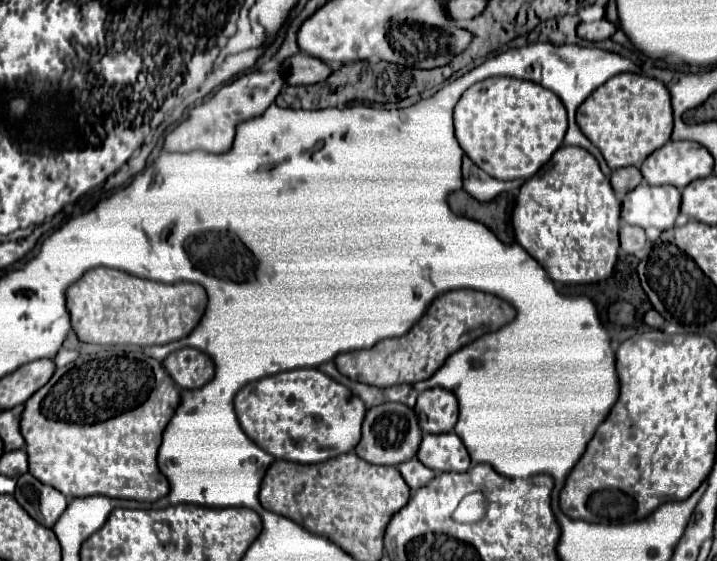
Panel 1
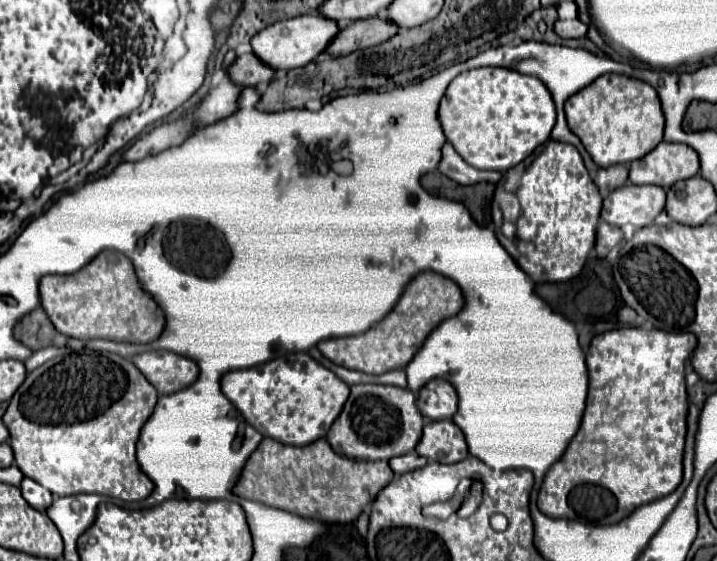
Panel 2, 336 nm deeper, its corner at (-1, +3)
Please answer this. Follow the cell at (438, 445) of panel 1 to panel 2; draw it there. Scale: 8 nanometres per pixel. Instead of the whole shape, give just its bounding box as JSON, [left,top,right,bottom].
[416,420,468,464]

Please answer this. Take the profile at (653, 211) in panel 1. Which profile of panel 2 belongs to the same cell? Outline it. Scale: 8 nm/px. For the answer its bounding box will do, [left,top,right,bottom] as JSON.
[602,186,666,228]

